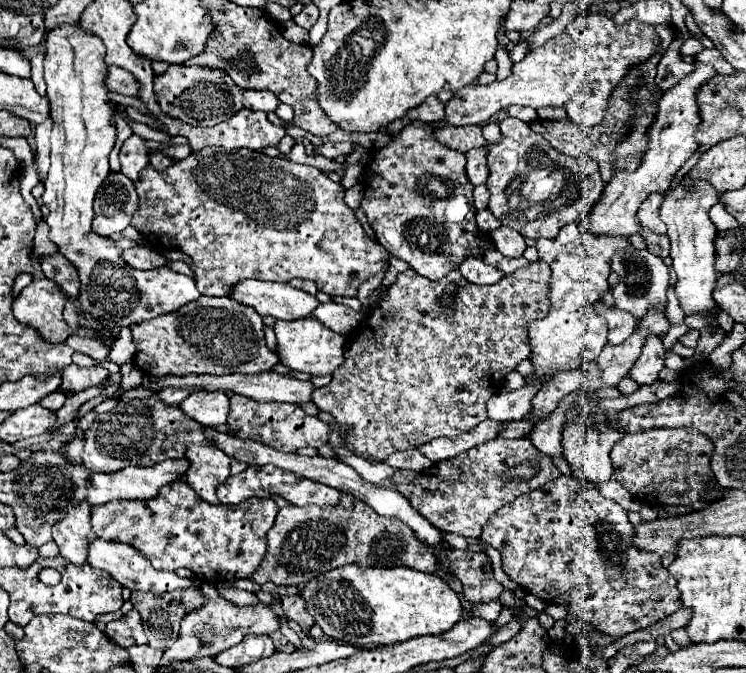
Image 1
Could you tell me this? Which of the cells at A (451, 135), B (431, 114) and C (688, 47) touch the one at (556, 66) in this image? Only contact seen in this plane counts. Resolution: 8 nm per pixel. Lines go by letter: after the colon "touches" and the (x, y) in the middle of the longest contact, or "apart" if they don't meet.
A: touches (464, 125)
B: touches (445, 112)
C: apart

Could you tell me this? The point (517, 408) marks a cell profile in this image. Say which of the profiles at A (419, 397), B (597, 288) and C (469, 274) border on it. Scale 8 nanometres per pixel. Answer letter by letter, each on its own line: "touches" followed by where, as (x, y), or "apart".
A: touches (489, 400)
B: touches (533, 383)
C: apart

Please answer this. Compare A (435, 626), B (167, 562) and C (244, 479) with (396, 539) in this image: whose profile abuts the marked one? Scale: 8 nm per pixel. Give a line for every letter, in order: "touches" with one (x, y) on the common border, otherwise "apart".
A: touches (370, 565)
B: touches (265, 543)
C: touches (319, 505)

